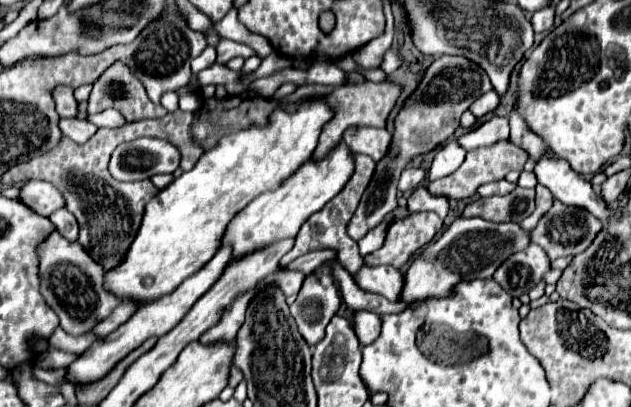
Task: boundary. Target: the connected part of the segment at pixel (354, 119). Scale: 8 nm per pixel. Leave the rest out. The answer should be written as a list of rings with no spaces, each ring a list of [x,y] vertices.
[[[389,81],[385,83],[363,83],[363,85],[345,85],[345,87],[337,87],[331,95],[321,97],[321,101],[325,101],[331,111],[333,111],[333,119],[325,123],[323,131],[321,131],[321,143],[317,145],[317,151],[313,153],[313,161],[323,159],[331,149],[335,149],[335,145],[339,145],[341,135],[347,127],[351,125],[369,125],[369,127],[385,127],[387,115],[391,113],[397,97],[401,93],[399,85],[393,85]]]

